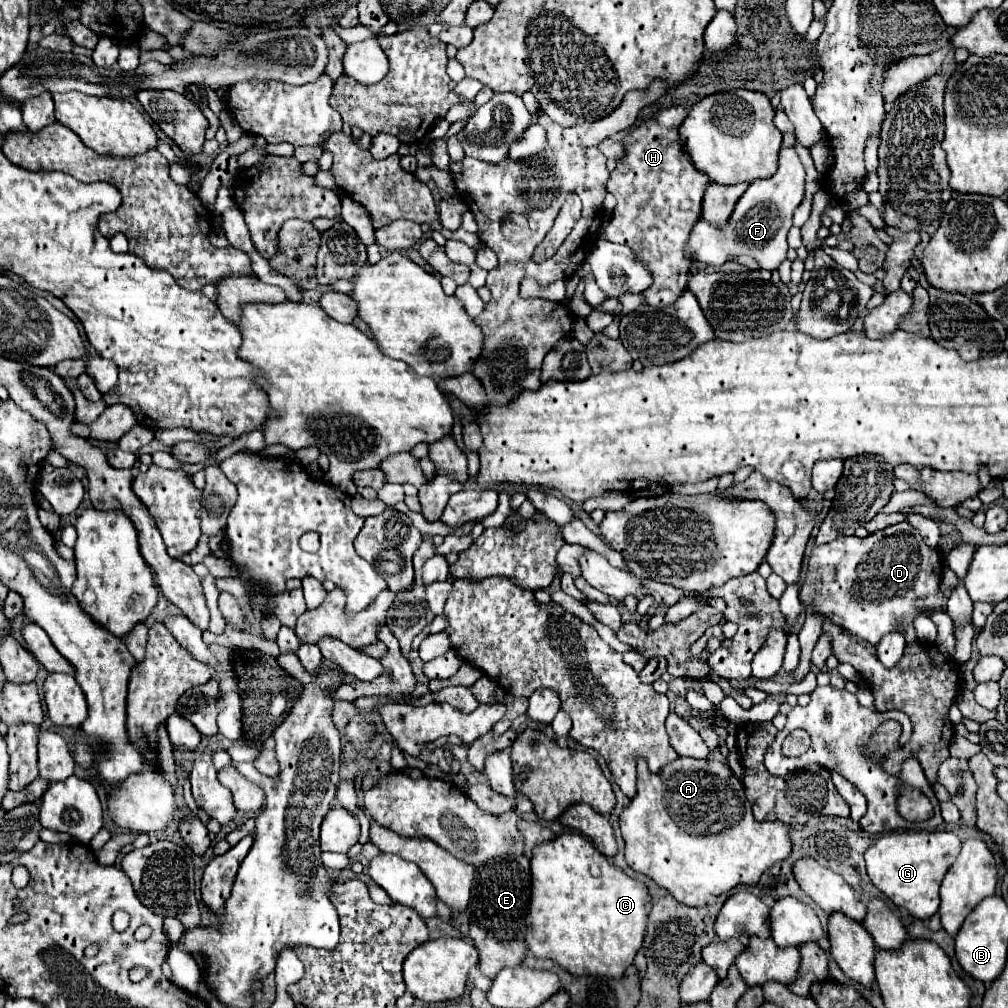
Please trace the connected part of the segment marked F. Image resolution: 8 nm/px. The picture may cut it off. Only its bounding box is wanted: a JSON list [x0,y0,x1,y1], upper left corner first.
[688,148,806,270]

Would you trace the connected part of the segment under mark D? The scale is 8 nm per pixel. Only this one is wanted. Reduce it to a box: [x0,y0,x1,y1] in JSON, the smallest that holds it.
[800,522,944,646]

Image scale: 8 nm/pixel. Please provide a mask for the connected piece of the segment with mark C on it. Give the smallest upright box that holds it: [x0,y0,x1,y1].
[526,832,648,978]

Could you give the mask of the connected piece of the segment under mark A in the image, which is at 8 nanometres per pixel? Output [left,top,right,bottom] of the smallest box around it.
[620,758,792,908]

